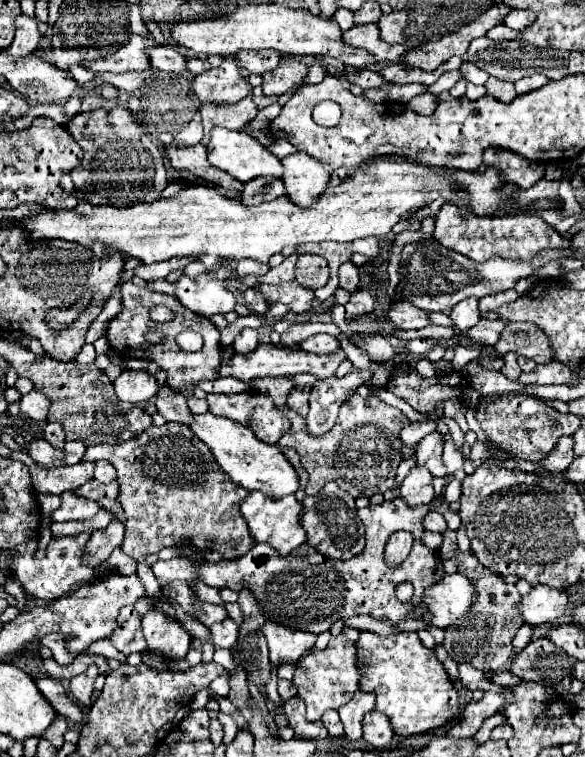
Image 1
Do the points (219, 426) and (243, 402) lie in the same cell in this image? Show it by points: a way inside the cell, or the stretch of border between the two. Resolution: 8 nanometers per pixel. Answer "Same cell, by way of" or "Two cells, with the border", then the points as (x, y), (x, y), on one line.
Two cells, with the border (210, 410), (210, 413), (214, 415), (227, 417), (236, 423), (240, 423), (240, 425), (244, 425), (244, 427), (248, 427), (261, 441)

